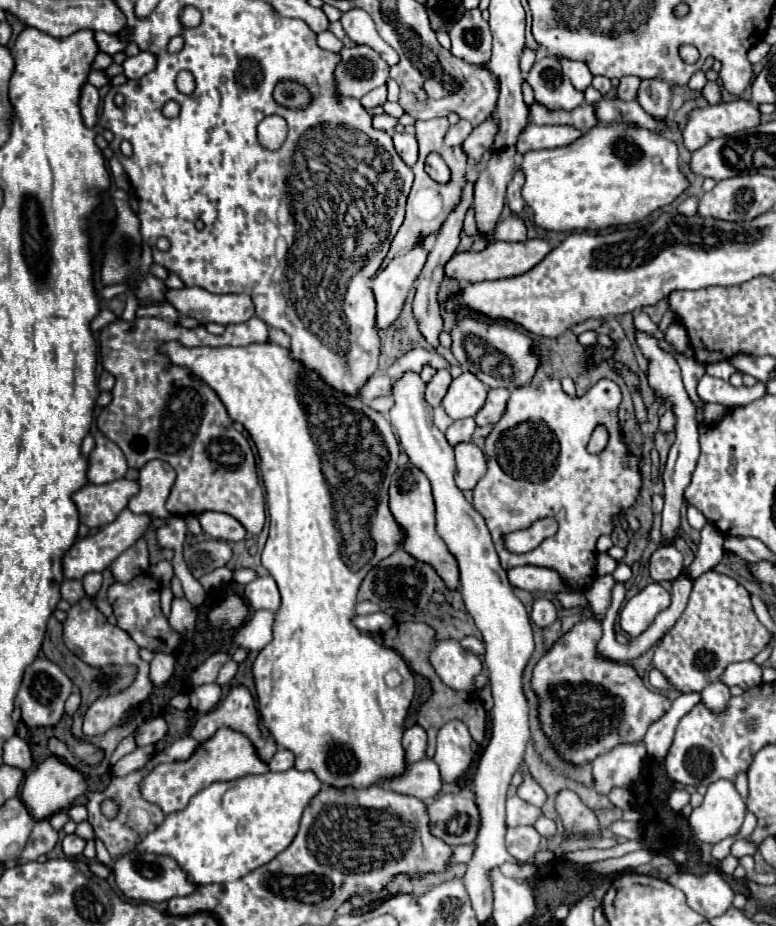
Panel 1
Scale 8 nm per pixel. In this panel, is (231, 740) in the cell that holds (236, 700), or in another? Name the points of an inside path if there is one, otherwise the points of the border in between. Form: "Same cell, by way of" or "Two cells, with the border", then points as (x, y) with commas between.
Two cells, with the border (204, 743), (213, 737), (219, 729), (227, 728), (245, 735), (257, 752)

